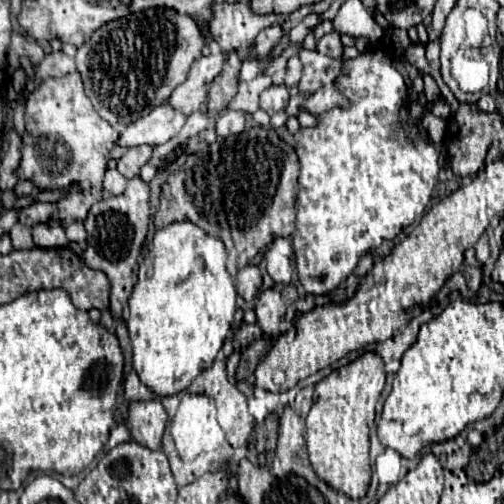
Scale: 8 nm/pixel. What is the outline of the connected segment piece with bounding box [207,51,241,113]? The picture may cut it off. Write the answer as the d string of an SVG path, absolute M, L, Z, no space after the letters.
M235 51L225 53L225 65L223 71L215 77L215 83L211 83L211 91L207 95L207 109L209 113L221 113L227 103L233 99L237 93L237 79L239 79L239 69L241 69L241 59L235 55Z

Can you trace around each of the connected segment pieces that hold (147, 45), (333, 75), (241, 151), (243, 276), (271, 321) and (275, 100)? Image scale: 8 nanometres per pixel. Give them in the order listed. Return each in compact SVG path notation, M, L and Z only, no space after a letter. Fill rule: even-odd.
M147 9L103 25L99 31L93 33L93 37L83 47L77 49L75 63L83 79L85 95L91 99L95 111L111 125L127 125L139 119L141 115L147 115L153 107L163 105L169 99L171 91L187 79L191 63L201 57L201 47L203 47L203 37L199 33L197 23L191 17L179 15L173 9Z
M303 47L299 49L299 57L303 63L303 75L297 85L301 95L311 95L311 91L317 91L327 83L333 83L339 77L341 61L321 55L317 51L307 51Z
M251 127L239 135L227 137L219 151L219 165L211 165L211 153L201 151L191 155L187 163L169 175L161 189L153 225L161 229L173 221L189 219L209 235L223 239L229 221L233 243L237 247L237 263L245 265L257 255L263 255L265 247L275 237L289 237L293 233L299 159L295 149L287 145L275 129L263 127ZM185 195L193 197L185 199Z
M247 265L247 267L241 267L239 273L235 275L235 289L237 293L247 301L251 303L261 287L263 279L261 279L261 273L255 265Z
M277 287L265 289L257 303L255 303L255 313L257 313L257 323L263 329L263 335L273 337L275 333L279 333L279 323L281 323L281 315L285 313L285 303L281 297L281 291Z
M271 85L269 89L265 89L265 91L261 93L259 107L261 107L263 111L267 111L269 115L273 115L273 113L285 109L287 101L289 101L289 91L287 91L287 87L285 87L285 85Z

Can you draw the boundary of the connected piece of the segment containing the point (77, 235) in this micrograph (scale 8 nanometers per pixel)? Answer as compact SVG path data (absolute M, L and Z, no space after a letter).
M75 221L67 227L67 239L69 241L75 241L79 245L83 245L85 241L85 227L83 227L83 221Z

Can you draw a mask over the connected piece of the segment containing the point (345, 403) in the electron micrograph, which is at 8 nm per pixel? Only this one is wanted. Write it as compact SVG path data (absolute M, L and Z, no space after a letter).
M373 351L335 369L315 385L313 407L307 415L307 455L315 475L351 499L365 497L371 481L369 423L375 419L377 399L383 385L383 359Z

